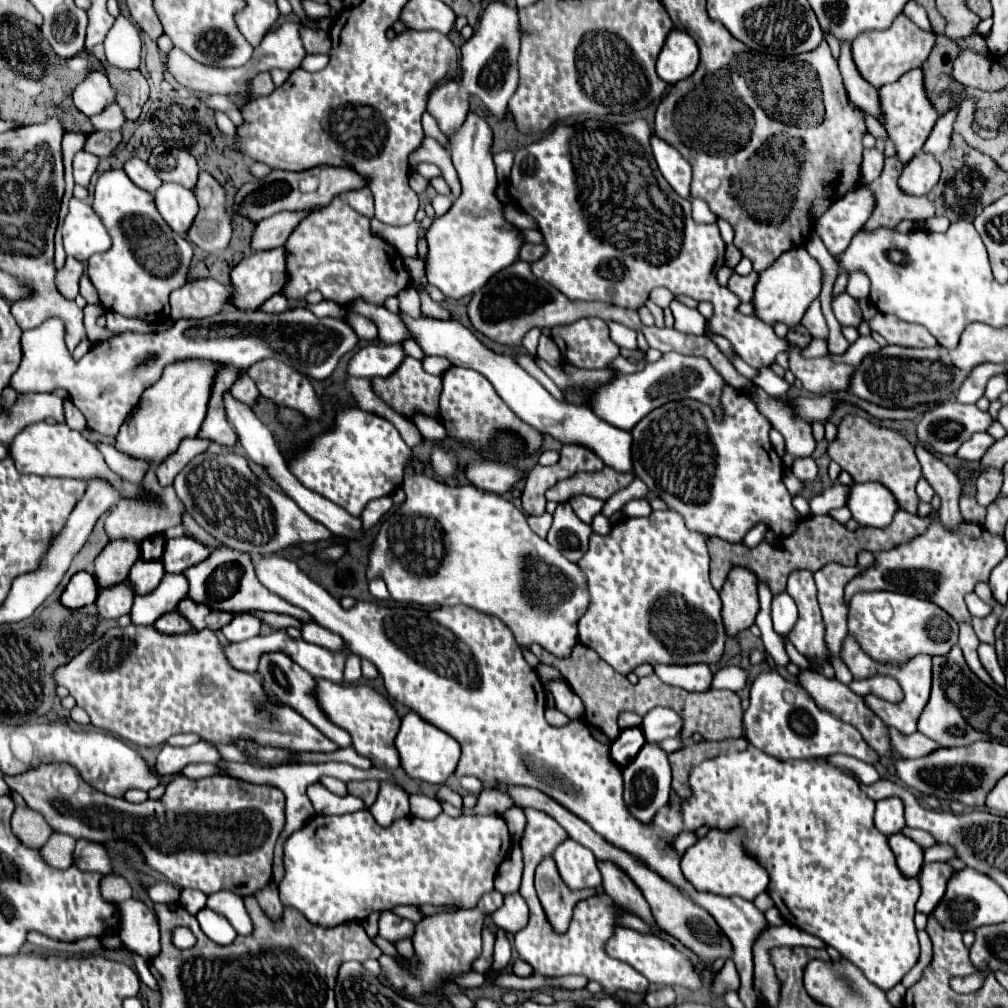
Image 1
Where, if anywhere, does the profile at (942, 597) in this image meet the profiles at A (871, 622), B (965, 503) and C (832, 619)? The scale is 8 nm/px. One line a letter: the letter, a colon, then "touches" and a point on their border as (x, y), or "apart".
A: touches (910, 595)
B: touches (973, 522)
C: touches (846, 585)

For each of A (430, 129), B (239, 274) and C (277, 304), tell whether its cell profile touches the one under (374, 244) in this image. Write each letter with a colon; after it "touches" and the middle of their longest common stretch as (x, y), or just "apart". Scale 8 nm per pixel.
A: apart
B: touches (286, 268)
C: touches (285, 296)

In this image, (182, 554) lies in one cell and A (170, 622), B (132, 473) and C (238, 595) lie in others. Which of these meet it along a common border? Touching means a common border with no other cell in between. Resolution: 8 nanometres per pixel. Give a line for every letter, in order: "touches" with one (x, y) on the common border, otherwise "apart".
A: apart
B: apart
C: touches (198, 562)

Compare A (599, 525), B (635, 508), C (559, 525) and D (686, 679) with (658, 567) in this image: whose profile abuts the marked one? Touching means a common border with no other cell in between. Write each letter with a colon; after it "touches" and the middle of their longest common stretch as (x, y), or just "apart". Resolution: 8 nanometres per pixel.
A: touches (601, 534)
B: touches (640, 517)
C: touches (587, 548)
D: touches (682, 664)

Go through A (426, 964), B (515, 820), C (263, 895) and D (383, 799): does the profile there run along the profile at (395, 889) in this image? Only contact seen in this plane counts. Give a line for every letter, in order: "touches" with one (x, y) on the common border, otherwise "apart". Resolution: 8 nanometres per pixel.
A: touches (477, 901)
B: touches (507, 826)
C: touches (278, 896)
D: touches (383, 825)

